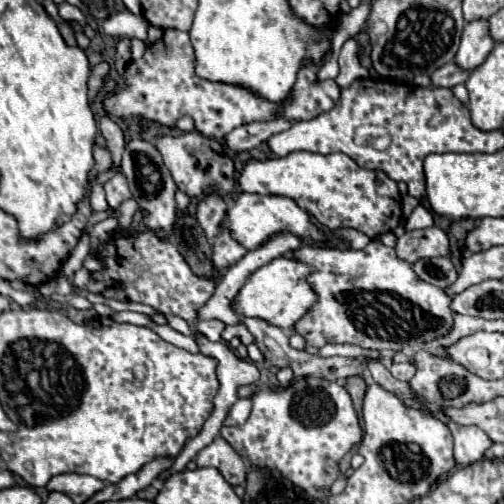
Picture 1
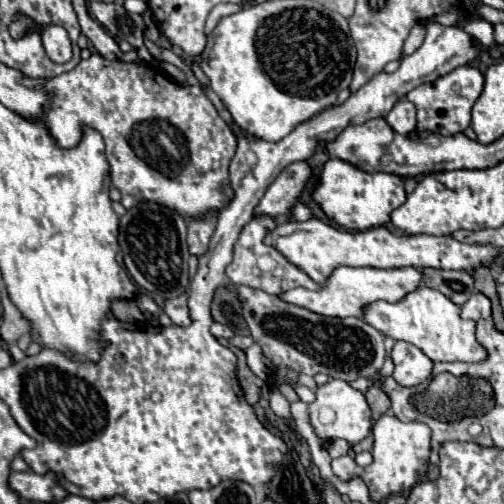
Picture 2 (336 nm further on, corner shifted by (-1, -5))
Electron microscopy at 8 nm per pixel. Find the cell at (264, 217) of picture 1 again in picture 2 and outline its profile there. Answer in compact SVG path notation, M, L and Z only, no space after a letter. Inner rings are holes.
M311 218L307 222L283 222L267 234L265 244L277 248L287 260L303 268L315 282L323 284L331 272L339 266L371 266L371 268L441 268L441 270L475 270L479 266L491 266L499 256L499 248L489 244L463 244L453 236L403 236L393 234L385 226L349 232L335 228L327 222Z

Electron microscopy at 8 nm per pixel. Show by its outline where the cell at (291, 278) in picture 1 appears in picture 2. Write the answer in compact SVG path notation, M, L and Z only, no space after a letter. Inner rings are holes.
M337 268L329 280L323 284L321 290L313 292L307 288L293 288L283 292L279 298L291 304L303 306L311 312L319 312L323 316L333 318L349 318L349 316L363 316L363 308L377 300L399 302L409 292L417 290L423 284L423 274L417 268L397 268L397 270L379 270L379 268Z

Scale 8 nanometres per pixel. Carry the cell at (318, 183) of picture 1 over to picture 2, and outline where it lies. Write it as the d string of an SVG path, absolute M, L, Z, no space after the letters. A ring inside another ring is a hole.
M331 158L325 164L321 172L321 182L313 192L315 202L325 210L325 214L347 230L367 230L375 226L387 226L391 212L401 204L405 204L405 196L407 194L403 190L401 176L387 172L369 174L339 158Z

